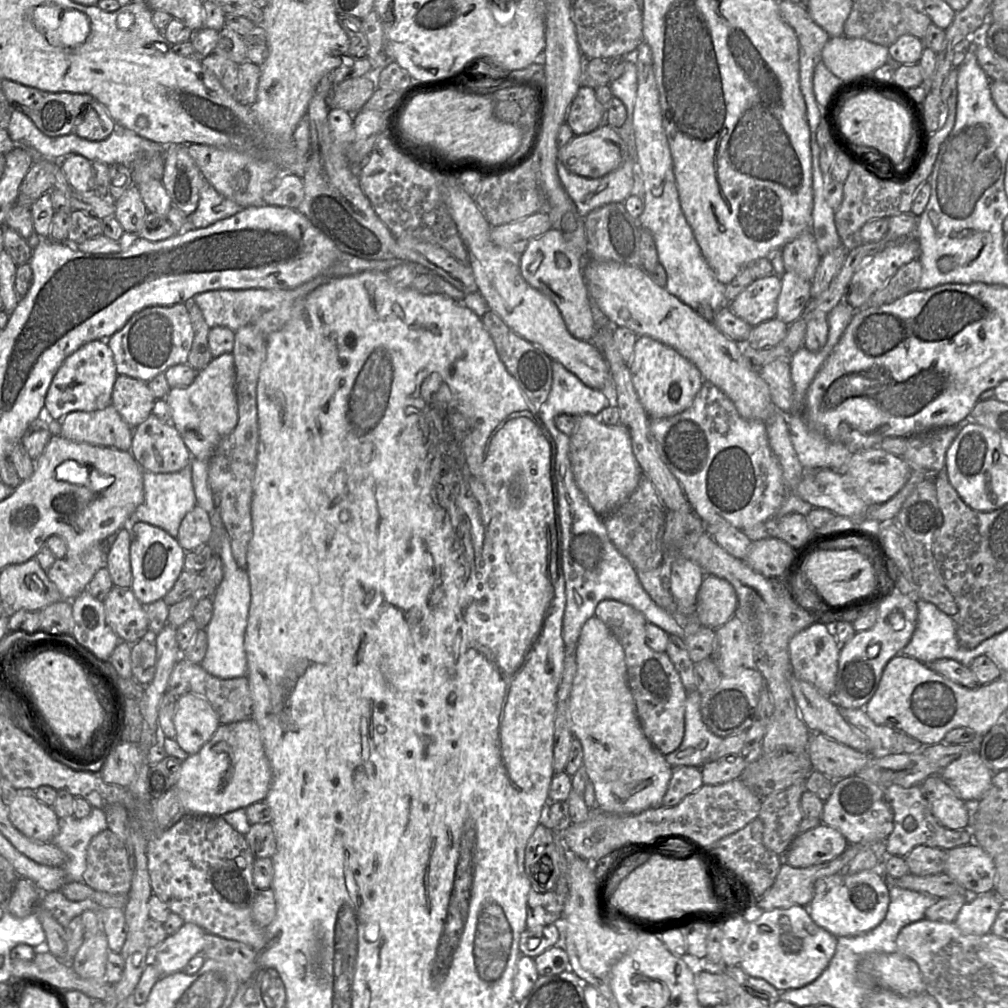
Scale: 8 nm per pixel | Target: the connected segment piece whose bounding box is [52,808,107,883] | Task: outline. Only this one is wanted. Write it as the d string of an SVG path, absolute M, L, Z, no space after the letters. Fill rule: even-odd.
M92 808L91 813L82 819L74 816L60 820L60 828L52 843L61 849L67 861L63 865L68 883L82 882L87 863L87 849L90 841L107 829L104 810Z

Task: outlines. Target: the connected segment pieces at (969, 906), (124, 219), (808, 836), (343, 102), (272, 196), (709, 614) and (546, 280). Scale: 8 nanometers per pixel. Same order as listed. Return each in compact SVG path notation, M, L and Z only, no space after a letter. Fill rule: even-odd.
M992 891L976 896L969 896L953 921L967 935L984 935L991 931L1003 903Z
M133 184L114 202L115 214L126 233L136 234L148 213L138 187Z
M820 823L794 838L782 862L794 868L806 868L835 859L848 846L849 843L839 831Z
M373 69L371 72L361 77L350 78L340 82L338 85L333 84L334 97L330 101L329 108L342 109L350 114L359 112L366 102L370 99L373 92L378 89L378 75L381 69Z
M289 173L283 174L275 187L263 197L264 205L296 209L304 198L302 178Z
M706 574L698 592L695 616L698 622L717 629L735 615L738 605L734 587L726 580Z
M551 228L530 241L520 255L520 270L529 285L555 303L570 334L576 339L591 341L595 334L595 321L591 310L591 299L583 276L584 261L585 257L577 253L577 250L566 241L563 234L559 230ZM557 253L566 256L568 263L566 267L557 265Z

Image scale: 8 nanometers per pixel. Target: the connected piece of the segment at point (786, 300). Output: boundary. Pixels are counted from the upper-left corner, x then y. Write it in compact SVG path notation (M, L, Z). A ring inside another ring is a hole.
M785 271L781 276L776 318L790 326L800 318L811 301L811 281Z

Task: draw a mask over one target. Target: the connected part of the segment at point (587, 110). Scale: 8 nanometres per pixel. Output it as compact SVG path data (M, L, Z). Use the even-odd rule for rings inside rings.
M581 85L566 116L566 123L575 136L588 134L605 123L605 109L598 102L595 90Z

